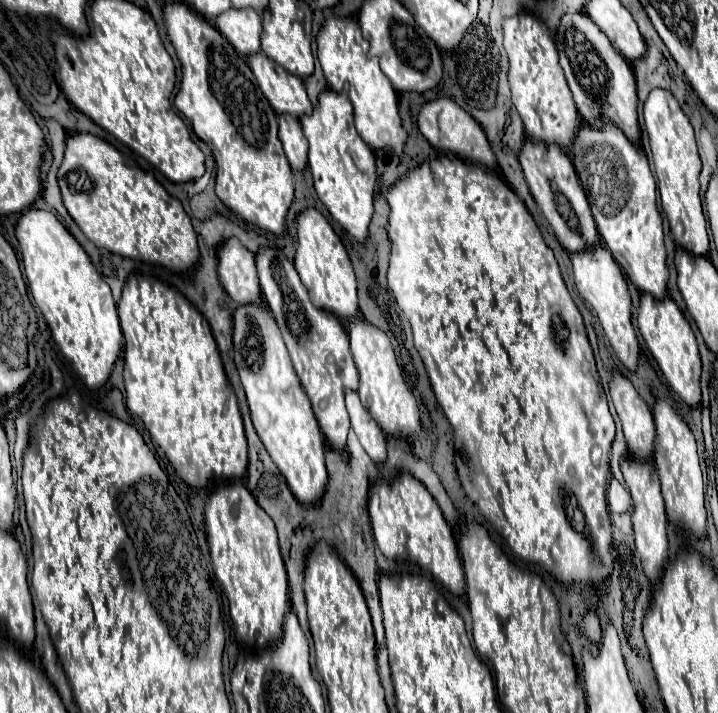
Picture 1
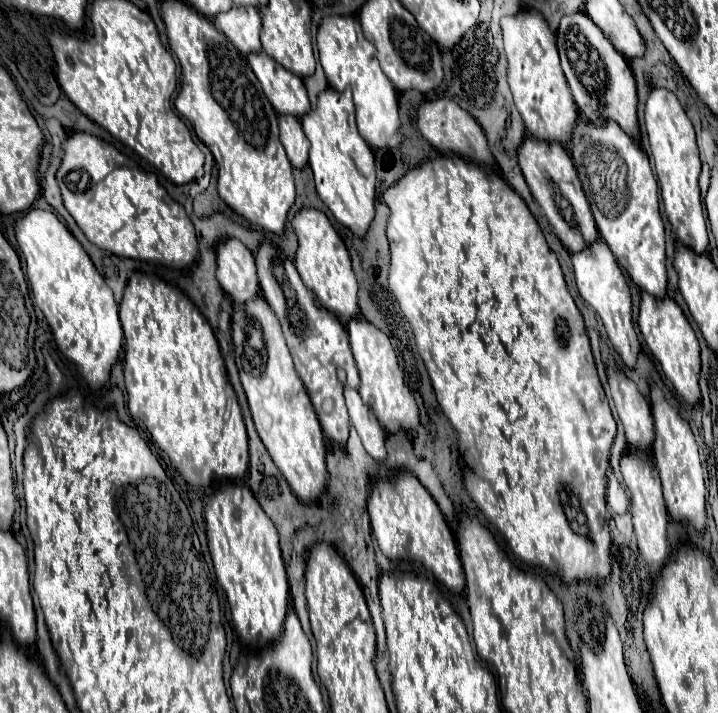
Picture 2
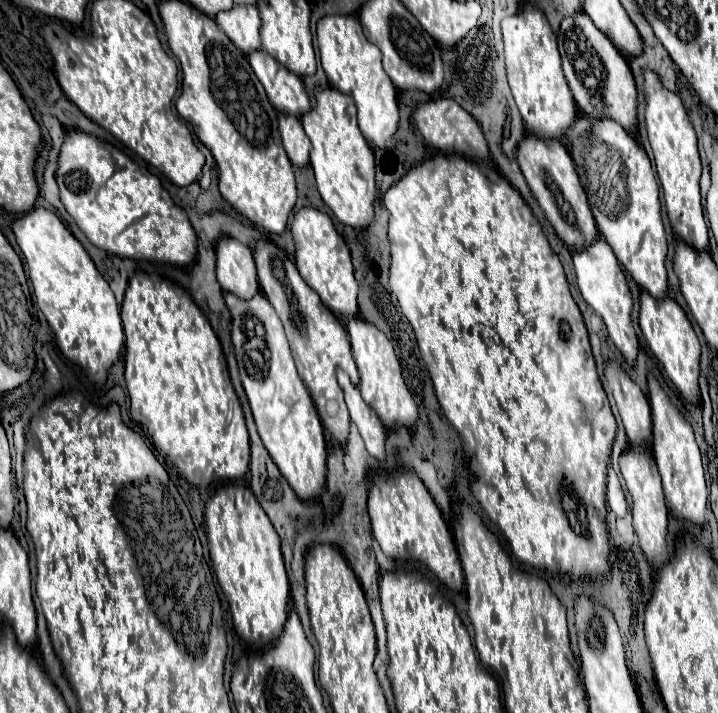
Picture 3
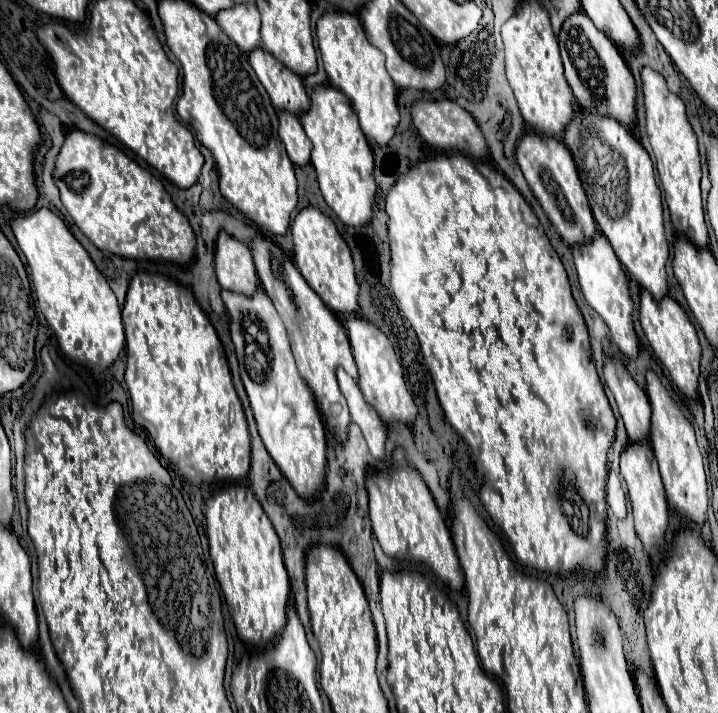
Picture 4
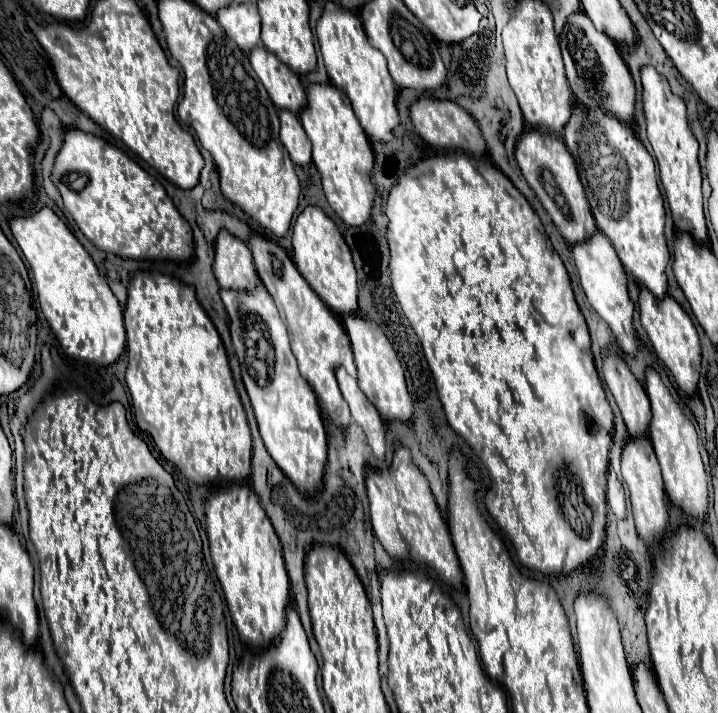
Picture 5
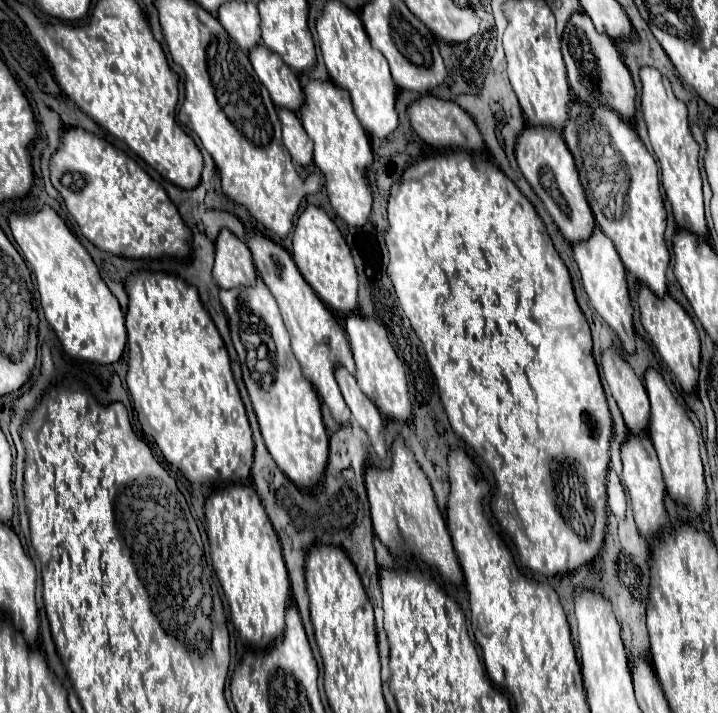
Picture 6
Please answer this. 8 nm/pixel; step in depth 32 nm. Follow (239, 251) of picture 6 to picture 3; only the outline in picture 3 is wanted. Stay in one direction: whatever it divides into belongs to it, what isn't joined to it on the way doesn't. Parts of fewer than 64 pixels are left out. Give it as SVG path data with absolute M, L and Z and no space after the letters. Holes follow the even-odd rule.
M220 236L216 244L216 274L222 290L240 298L252 298L260 292L252 250L230 236Z

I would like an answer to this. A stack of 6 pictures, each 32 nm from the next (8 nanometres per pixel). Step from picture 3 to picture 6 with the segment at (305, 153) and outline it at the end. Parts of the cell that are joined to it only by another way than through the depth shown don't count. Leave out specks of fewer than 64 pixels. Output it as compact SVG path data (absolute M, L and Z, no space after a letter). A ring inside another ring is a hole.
M286 108L278 110L280 122L282 122L282 138L284 138L284 146L288 148L292 160L296 164L308 166L314 158L314 144L308 138L308 134L304 132L298 116Z

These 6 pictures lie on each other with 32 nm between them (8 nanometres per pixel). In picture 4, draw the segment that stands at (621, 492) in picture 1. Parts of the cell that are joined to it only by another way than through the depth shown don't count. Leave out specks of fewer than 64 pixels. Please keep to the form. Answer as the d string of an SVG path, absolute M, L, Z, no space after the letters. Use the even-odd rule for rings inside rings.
M610 472L608 476L608 490L606 490L606 502L610 506L610 510L616 514L616 518L626 518L626 494L622 490L620 478Z

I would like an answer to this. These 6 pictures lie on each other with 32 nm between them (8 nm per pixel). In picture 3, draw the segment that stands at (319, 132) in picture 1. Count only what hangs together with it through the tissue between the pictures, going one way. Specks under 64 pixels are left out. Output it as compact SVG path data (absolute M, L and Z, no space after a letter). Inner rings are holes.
M324 88L318 90L314 98L316 106L300 120L306 130L306 136L312 142L310 164L316 174L318 192L342 224L352 228L366 228L374 218L376 200L372 148L368 146L358 128L356 108L350 96L344 96L336 88Z

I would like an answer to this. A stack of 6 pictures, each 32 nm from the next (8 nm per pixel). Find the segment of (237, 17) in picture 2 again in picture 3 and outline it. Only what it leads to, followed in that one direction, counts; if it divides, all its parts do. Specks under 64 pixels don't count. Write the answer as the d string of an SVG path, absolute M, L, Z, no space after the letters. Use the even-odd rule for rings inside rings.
M252 4L234 6L216 16L216 24L242 52L260 48L260 14Z

